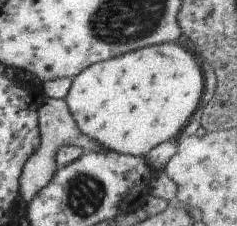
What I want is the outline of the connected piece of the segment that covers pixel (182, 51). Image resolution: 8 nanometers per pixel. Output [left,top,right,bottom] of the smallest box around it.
[65,41,205,157]

